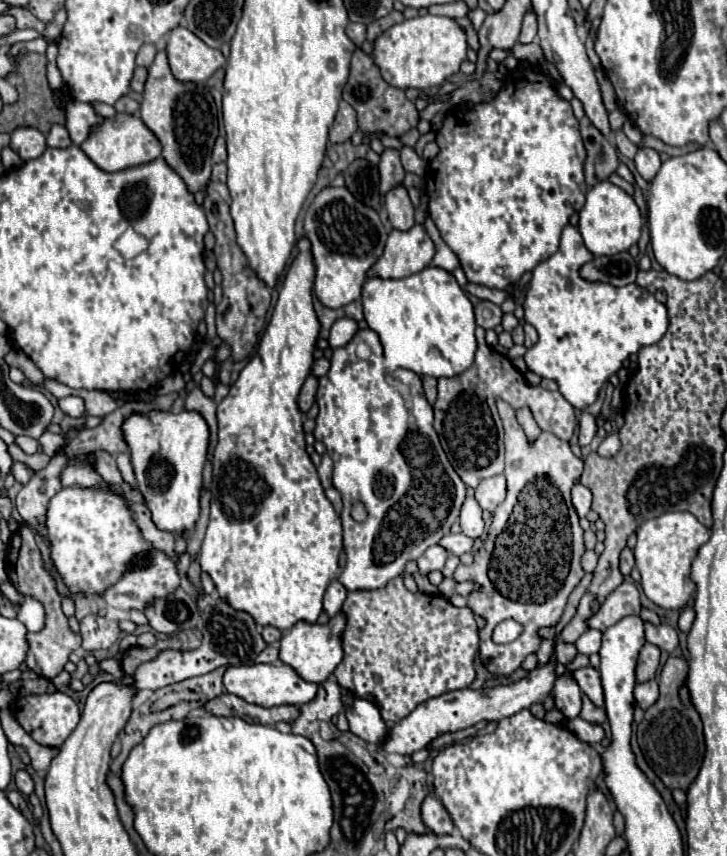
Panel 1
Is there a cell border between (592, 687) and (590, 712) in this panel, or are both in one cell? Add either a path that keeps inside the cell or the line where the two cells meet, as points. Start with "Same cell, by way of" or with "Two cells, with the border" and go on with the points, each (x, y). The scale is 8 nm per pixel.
Two cells, with the border (582, 695), (587, 695), (591, 699), (591, 702), (595, 704), (595, 706), (604, 709)

